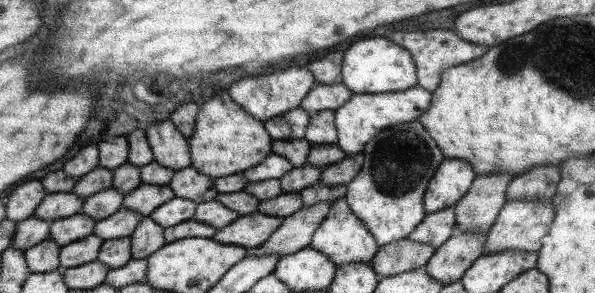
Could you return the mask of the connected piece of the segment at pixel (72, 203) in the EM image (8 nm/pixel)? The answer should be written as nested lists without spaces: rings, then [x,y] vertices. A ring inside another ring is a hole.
[[[54,192],[45,194],[36,206],[33,217],[38,220],[54,221],[68,218],[80,212],[83,198],[72,192]]]

